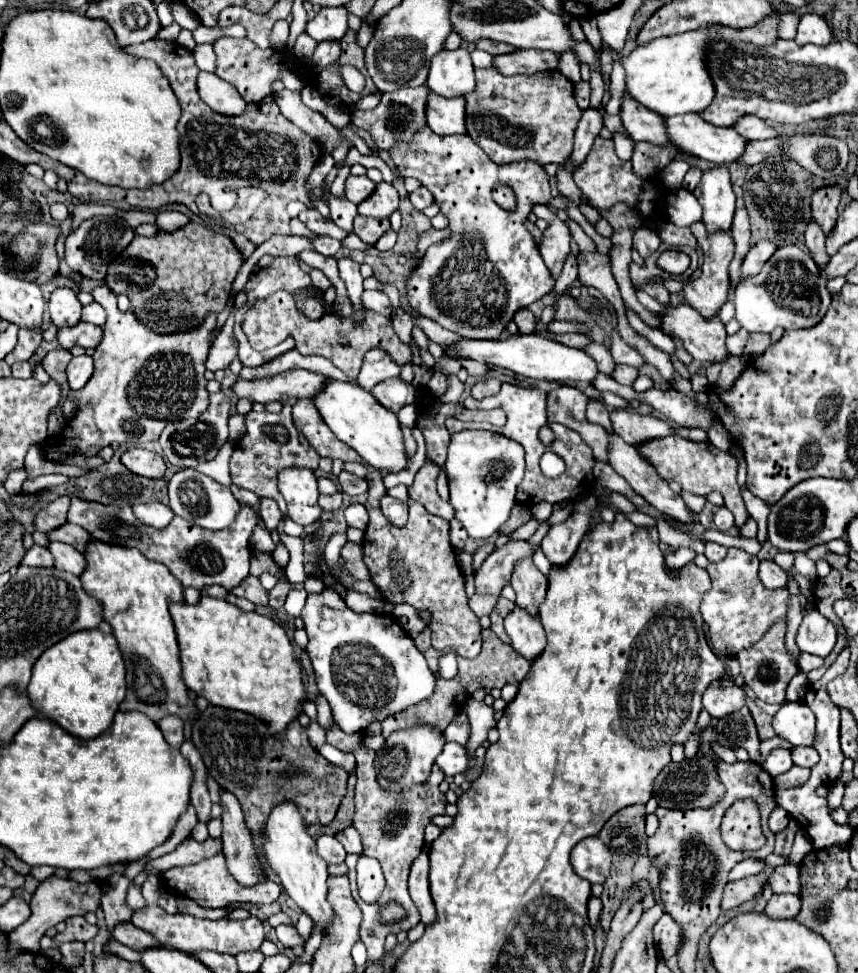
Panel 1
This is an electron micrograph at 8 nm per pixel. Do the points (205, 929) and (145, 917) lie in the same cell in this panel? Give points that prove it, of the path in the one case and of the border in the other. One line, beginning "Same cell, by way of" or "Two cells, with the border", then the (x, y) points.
Same cell, by way of (175, 921)

